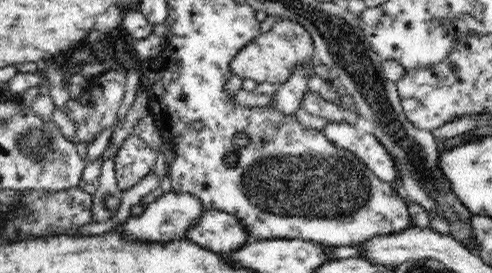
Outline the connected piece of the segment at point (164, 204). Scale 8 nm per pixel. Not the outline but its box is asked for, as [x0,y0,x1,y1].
[115,192,204,242]

